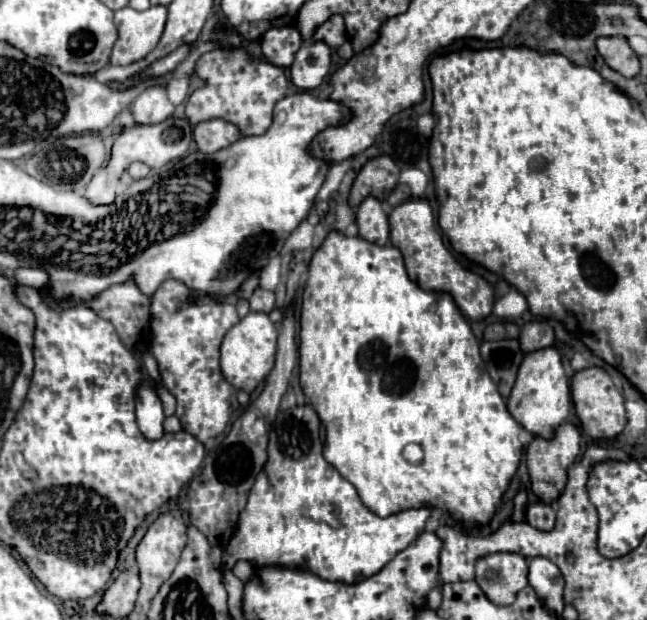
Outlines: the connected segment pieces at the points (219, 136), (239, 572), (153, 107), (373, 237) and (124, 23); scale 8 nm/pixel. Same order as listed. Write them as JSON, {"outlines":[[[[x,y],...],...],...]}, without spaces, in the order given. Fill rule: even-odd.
{"outlines":[[[[211,120],[211,122],[199,122],[193,128],[193,140],[197,142],[199,152],[213,154],[221,148],[231,146],[235,140],[241,138],[241,132],[225,122],[225,120]]],[[[241,560],[241,562],[237,562],[235,564],[235,568],[233,568],[233,574],[245,584],[251,576],[253,576],[253,566],[249,564],[249,562],[245,562],[245,560]]],[[[149,86],[131,104],[137,124],[159,124],[167,120],[175,106],[169,102],[165,86]]],[[[365,198],[359,204],[355,224],[359,228],[359,238],[377,246],[385,246],[389,242],[389,222],[377,198]]],[[[129,6],[115,12],[117,42],[113,46],[109,64],[129,66],[143,60],[159,42],[167,18],[167,8],[151,6],[145,12],[137,12]]]]}

